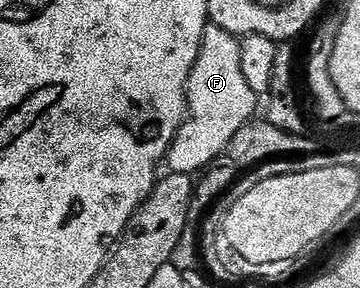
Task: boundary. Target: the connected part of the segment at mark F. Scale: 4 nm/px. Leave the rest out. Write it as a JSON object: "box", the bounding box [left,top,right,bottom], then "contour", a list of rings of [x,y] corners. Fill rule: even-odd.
{"box":[166,24,258,175],"contour":[[[209,24],[204,29],[198,60],[188,77],[188,112],[172,147],[166,166],[174,174],[195,175],[213,165],[243,126],[253,121],[258,96],[242,76],[240,38]]]}

